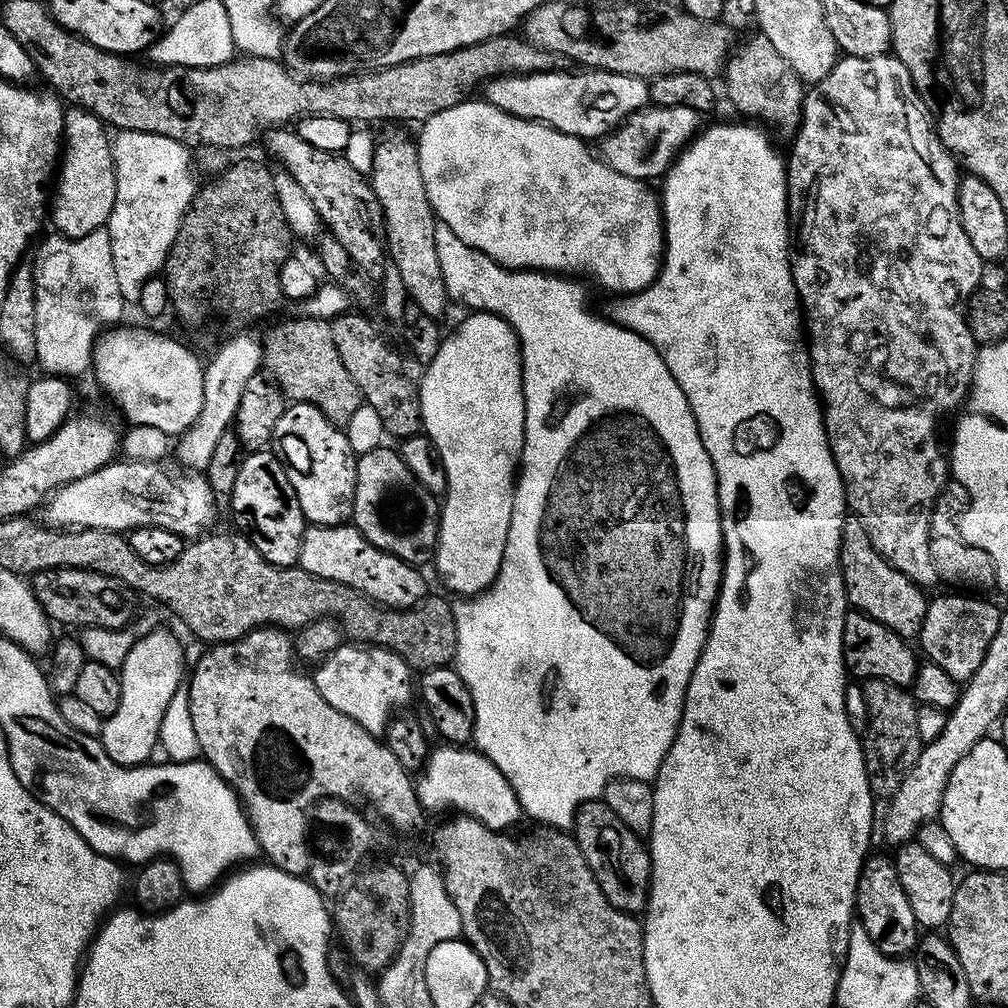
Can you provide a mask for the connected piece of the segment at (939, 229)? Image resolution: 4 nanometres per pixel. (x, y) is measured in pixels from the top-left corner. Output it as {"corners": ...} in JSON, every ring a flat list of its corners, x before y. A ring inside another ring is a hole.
{"corners":[[885,54,882,56,844,56,837,59,834,67,830,70,830,74,826,74,826,78,815,81,804,93,804,112,800,115,800,127,796,130,796,135,791,141,792,153,787,153,786,156,786,171,788,174,788,214,791,223,794,227,790,232,790,240,794,245,794,255,791,257,792,262,792,277,794,278,794,286,796,293,800,295,800,306,802,309,802,320,806,325,806,343,808,345,808,354,812,358,812,380,816,384,816,391,820,398,820,403,824,410,824,429,828,435,828,445,834,454,834,462,838,466,838,474,844,483,844,499,847,507,851,509,855,515,859,516,860,521,864,524,866,534,870,538,870,542,874,546,874,550,878,550,878,554,882,554,882,558,886,562,890,562,890,566,894,566,902,574,906,574,906,578,910,578,914,583,919,584,921,588,931,589,932,583,937,583,937,575,934,568,934,561,930,556,930,534,928,527,931,522,932,507,935,506,935,500,938,498,944,485,950,479,950,460,940,449,940,440,936,437,936,423,940,420,940,415,947,408,961,407,962,401,967,397,969,388,972,387,972,371,976,365,976,353,978,345,974,337,971,336,970,330,967,328,965,320,965,301,971,297,972,293,981,287,980,275,983,274,986,268,985,261,981,260,978,251,974,250,971,245,970,238,966,236,962,222,959,218,959,198,957,192,961,180,961,173,956,173,958,169,957,161,954,159,951,152,945,148,944,143,938,138,936,133,935,123,930,119,929,113,923,107,911,108,908,104,921,103,920,95,916,92,914,82,910,78,910,70,906,70,906,66,902,66,902,62,894,54]]}

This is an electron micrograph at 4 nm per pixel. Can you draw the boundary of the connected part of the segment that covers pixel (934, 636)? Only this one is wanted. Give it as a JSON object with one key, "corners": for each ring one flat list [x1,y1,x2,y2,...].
{"corners":[[956,594,960,596,932,596,926,606,926,618,920,627,918,648,931,663,942,666,950,678,967,682,982,666,994,634,998,634,1001,605,991,604,976,594]]}

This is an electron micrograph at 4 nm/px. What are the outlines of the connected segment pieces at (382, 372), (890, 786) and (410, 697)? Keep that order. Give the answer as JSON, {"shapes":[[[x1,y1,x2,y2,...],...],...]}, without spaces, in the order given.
{"shapes":[[[345,314,336,316,330,322,334,334,334,347,338,350,338,358,342,358,342,366,354,378,354,386,358,386,363,403,374,406,378,418,382,418,382,426,389,437,403,438,415,436,421,431,420,394,415,383,408,381,406,373,400,369,400,360,392,353,392,348,380,337,380,332,364,316]],[[866,680,862,684,868,711,868,726,862,733,864,765,873,797,890,798,902,786,902,778,918,762,922,741,918,734,917,703,907,687,885,680]],[[344,642,320,661,315,670,314,683,318,694,322,694,322,698,334,706,334,710,354,718,354,722,358,722,358,726,362,726,372,736,383,737,394,710,407,709,414,700,413,669,398,653,385,648]]]}

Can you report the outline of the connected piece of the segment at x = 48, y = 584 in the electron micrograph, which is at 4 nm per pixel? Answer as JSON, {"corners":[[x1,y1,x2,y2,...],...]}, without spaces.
{"corners":[[51,568,35,573,31,590,48,619,60,624,73,624,76,630,92,627,126,628,136,612,134,593,113,576,85,568]]}

